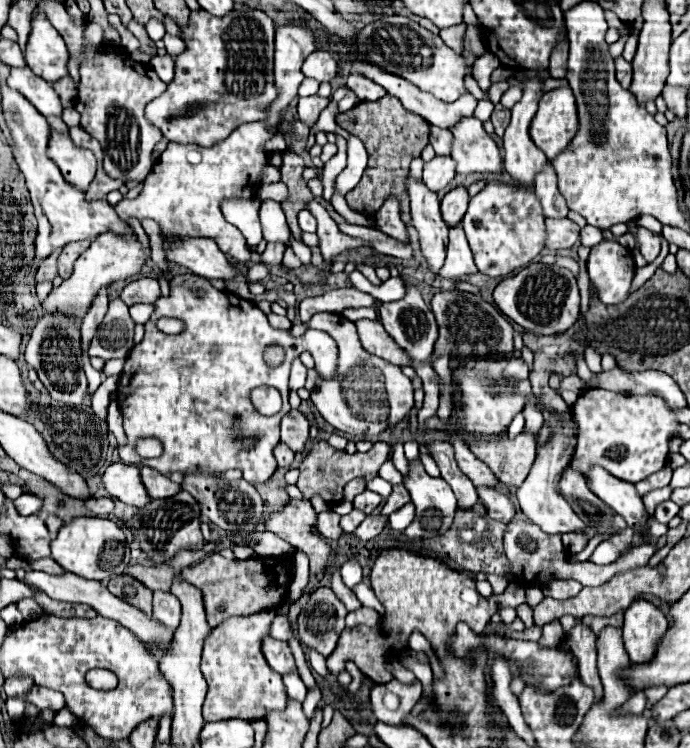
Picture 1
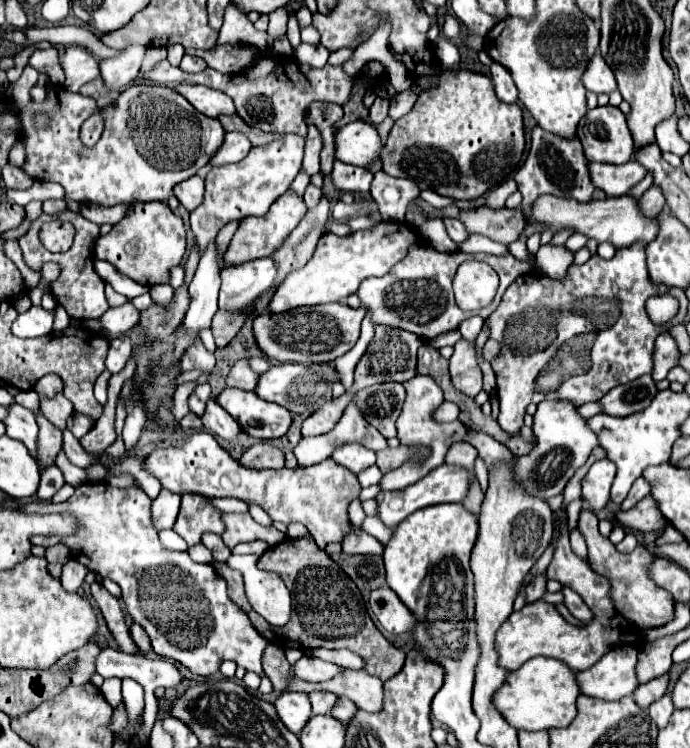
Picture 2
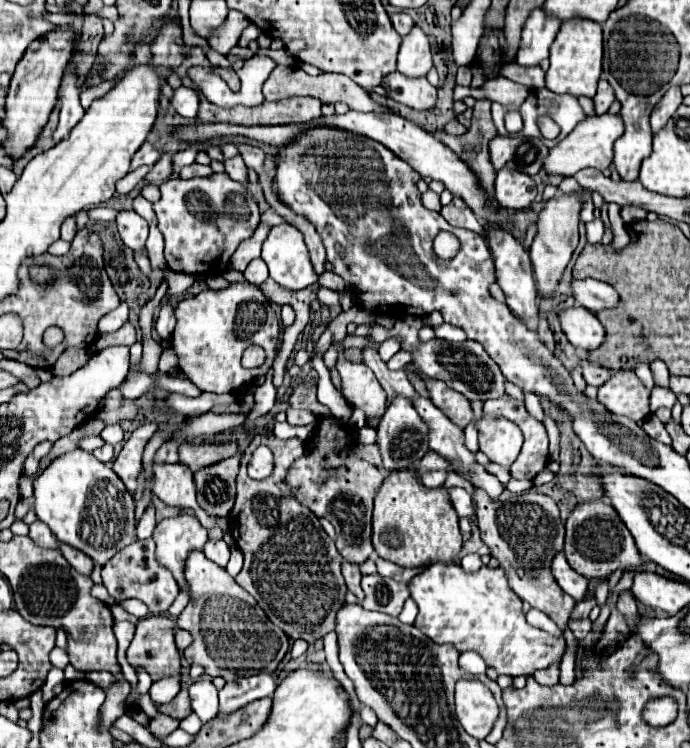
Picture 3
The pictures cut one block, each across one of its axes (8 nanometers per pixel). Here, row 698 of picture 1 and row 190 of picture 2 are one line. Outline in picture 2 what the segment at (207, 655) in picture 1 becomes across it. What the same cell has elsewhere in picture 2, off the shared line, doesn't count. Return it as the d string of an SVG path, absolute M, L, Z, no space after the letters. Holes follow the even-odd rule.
M284 134L282 140L266 144L264 148L252 148L250 154L236 162L224 166L212 166L204 178L206 192L202 204L190 212L190 226L200 246L200 252L216 238L220 228L232 220L244 220L248 216L264 216L268 208L280 198L296 178L304 156L304 140L300 136Z

